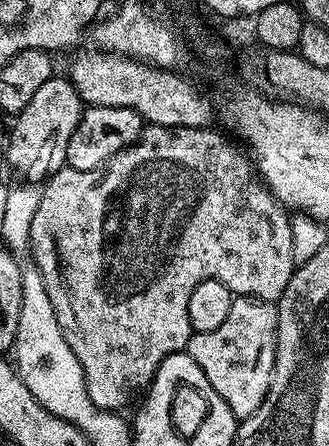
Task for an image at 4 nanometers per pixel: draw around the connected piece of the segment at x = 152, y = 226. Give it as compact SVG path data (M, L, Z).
M148 125L134 146L119 151L97 171L79 171L66 165L60 171L55 171L43 184L44 192L41 193L40 200L36 203L36 212L28 223L28 243L32 246L31 262L42 273L50 305L54 305L54 317L62 329L62 337L66 337L66 345L70 345L74 357L78 357L82 365L84 384L88 386L94 405L98 405L103 411L119 412L124 409L120 407L131 408L147 392L152 379L158 373L158 365L162 365L166 357L187 348L194 334L190 325L190 293L194 293L194 289L198 289L202 281L222 281L222 285L229 287L237 296L249 295L251 299L279 301L290 277L297 269L289 212L256 174L253 160L227 134L219 135L212 130L208 127Z

